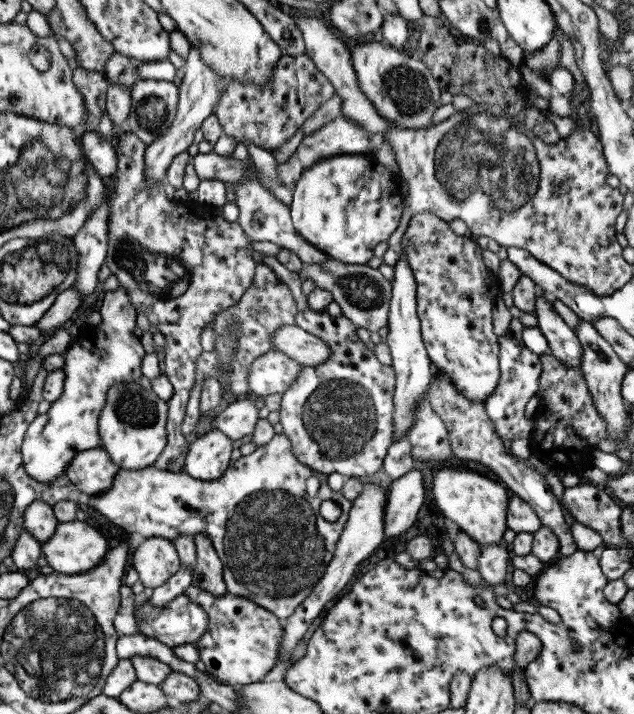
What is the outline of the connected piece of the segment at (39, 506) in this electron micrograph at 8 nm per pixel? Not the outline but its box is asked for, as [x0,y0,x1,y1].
[22,499,59,544]

